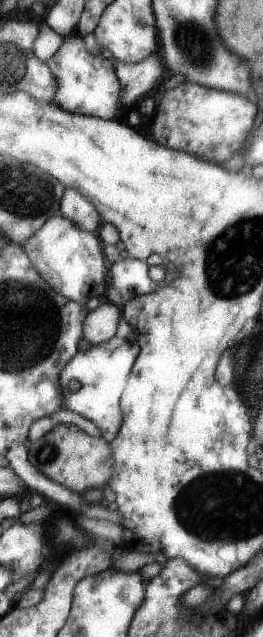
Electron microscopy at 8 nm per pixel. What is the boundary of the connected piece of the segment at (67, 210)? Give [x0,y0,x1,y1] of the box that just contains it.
[60,188,102,231]

